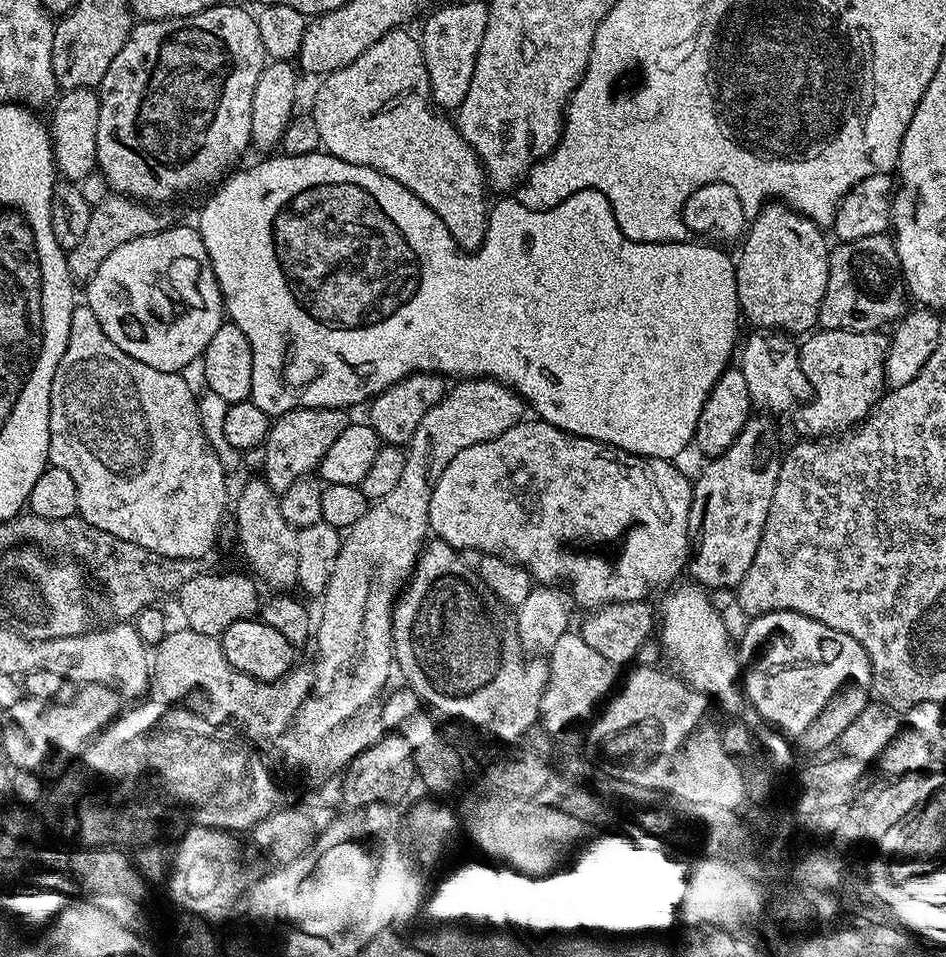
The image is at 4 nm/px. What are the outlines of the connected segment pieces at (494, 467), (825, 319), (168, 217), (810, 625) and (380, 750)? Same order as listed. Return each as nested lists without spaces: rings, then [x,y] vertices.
[[[525,418],[520,423],[510,426],[506,434],[498,434],[498,438],[490,438],[490,442],[478,442],[478,446],[466,446],[466,450],[458,450],[458,454],[450,458],[450,466],[442,470],[442,478],[438,478],[434,494],[430,494],[428,526],[433,537],[446,541],[451,548],[461,550],[469,547],[482,552],[485,556],[497,556],[512,561],[518,568],[525,568],[537,585],[556,586],[561,583],[559,580],[565,580],[572,587],[571,599],[575,603],[577,600],[584,610],[601,608],[603,604],[614,602],[644,600],[647,592],[652,592],[655,588],[667,589],[673,582],[679,581],[690,555],[688,515],[692,505],[693,481],[687,480],[675,468],[676,466],[670,460],[653,456],[635,456],[623,452],[621,448],[612,448],[609,444],[597,440],[563,432],[539,418]]]
[[[878,232],[857,240],[837,243],[828,253],[828,277],[826,294],[820,307],[820,328],[830,330],[854,330],[855,332],[874,332],[883,329],[883,324],[891,325],[906,311],[906,289],[900,274],[900,259],[896,253],[896,242],[891,235]]]
[[[110,194],[102,202],[92,205],[90,223],[86,226],[86,234],[78,242],[78,246],[67,249],[68,269],[73,281],[87,282],[96,273],[98,266],[106,262],[106,258],[122,246],[122,242],[130,242],[139,236],[153,236],[162,230],[173,227],[177,223],[171,207],[146,204],[142,200],[134,200],[131,196]]]
[[[767,612],[761,616],[751,617],[747,623],[748,625],[745,626],[740,640],[738,636],[738,655],[742,665],[742,691],[747,703],[753,704],[761,718],[766,723],[772,724],[768,726],[771,726],[777,732],[784,733],[797,749],[805,748],[808,752],[820,752],[823,748],[830,747],[831,744],[833,747],[839,741],[842,730],[846,730],[846,726],[850,726],[850,722],[854,722],[854,718],[858,718],[858,714],[862,714],[862,710],[870,702],[872,667],[866,650],[862,650],[862,646],[858,642],[854,642],[854,638],[850,638],[850,634],[842,634],[842,630],[834,630],[814,618],[803,616],[797,612]]]
[[[384,734],[384,737],[373,739],[372,745],[366,750],[362,750],[358,755],[349,762],[347,768],[344,769],[339,777],[340,796],[348,803],[349,809],[361,808],[362,806],[374,806],[375,804],[399,805],[399,800],[404,800],[412,792],[412,787],[417,787],[418,773],[416,771],[416,763],[414,762],[414,754],[410,742],[406,742],[406,738],[395,734]]]

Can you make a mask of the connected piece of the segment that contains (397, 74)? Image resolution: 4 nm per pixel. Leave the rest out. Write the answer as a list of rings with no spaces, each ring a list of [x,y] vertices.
[[[397,30],[388,32],[382,38],[378,38],[378,42],[374,42],[362,54],[358,54],[358,58],[354,58],[346,66],[342,66],[338,70],[327,73],[323,77],[324,80],[316,88],[316,101],[310,105],[310,111],[314,122],[318,125],[318,134],[320,135],[320,143],[323,151],[329,156],[338,158],[342,162],[350,162],[358,166],[366,166],[378,170],[382,174],[386,174],[390,178],[394,178],[398,182],[402,182],[408,187],[415,196],[420,196],[422,202],[426,202],[426,206],[430,206],[430,210],[434,210],[434,214],[438,214],[438,218],[442,218],[442,222],[446,222],[446,226],[450,230],[450,234],[456,239],[457,244],[465,250],[475,250],[479,248],[480,243],[484,240],[484,229],[488,227],[488,213],[490,211],[489,189],[486,187],[486,177],[484,168],[480,164],[480,160],[476,157],[475,150],[469,146],[464,139],[460,137],[460,132],[456,129],[455,123],[451,119],[448,120],[447,115],[436,114],[440,116],[432,116],[434,113],[434,105],[430,99],[432,91],[430,90],[430,82],[428,81],[428,71],[426,70],[426,62],[424,55],[420,49],[419,39],[415,35],[404,32],[408,30]]]

